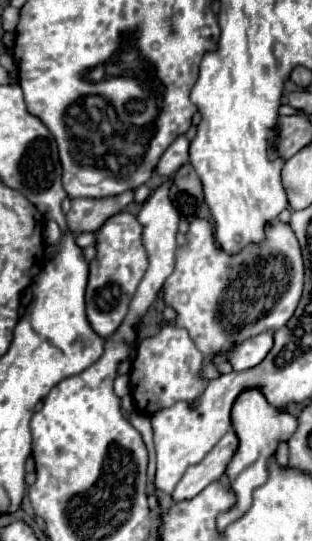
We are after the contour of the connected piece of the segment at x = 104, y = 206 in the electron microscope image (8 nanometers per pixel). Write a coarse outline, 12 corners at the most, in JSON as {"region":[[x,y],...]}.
{"region":[[133,192],[111,198],[75,198],[69,232],[95,232],[127,208]]}

